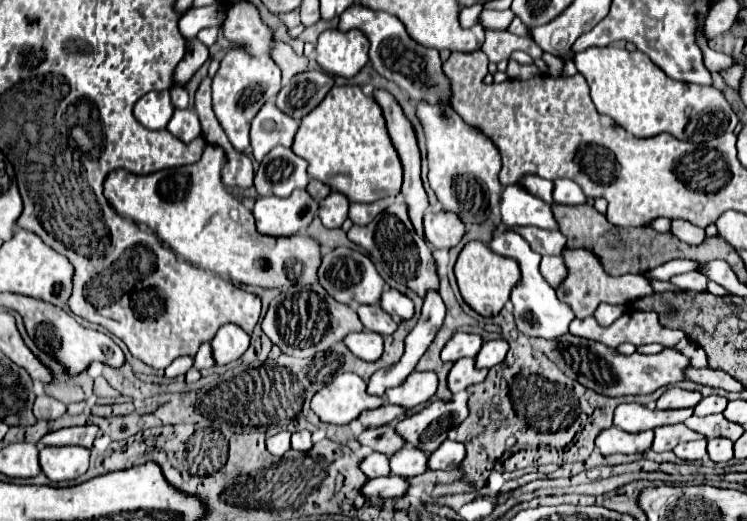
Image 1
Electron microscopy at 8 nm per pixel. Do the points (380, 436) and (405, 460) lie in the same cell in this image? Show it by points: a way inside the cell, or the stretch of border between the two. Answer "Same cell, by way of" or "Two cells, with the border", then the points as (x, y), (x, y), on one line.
Two cells, with the border (390, 458), (393, 455), (396, 455), (398, 452), (400, 452), (401, 449), (404, 449), (406, 444)

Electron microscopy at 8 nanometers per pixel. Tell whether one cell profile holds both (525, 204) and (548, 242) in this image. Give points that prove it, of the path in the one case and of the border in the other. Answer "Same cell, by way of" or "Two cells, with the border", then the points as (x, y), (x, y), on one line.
Two cells, with the border (514, 229), (529, 228), (530, 226), (533, 226), (538, 227), (539, 229), (549, 230), (550, 232), (557, 232), (560, 230)

